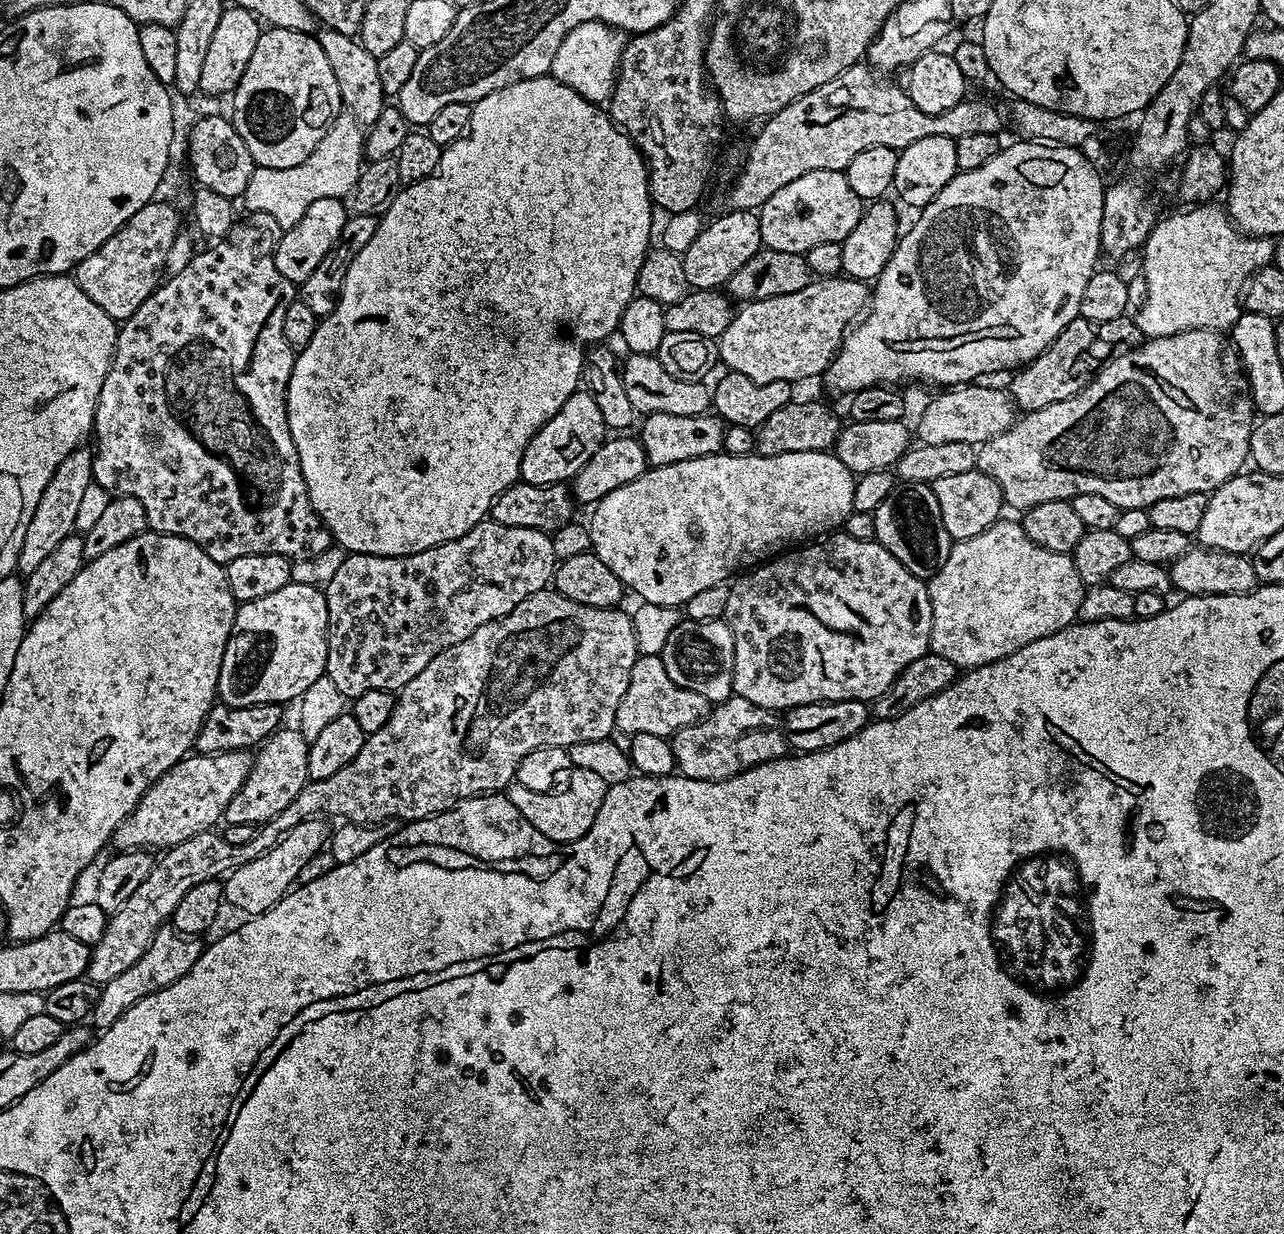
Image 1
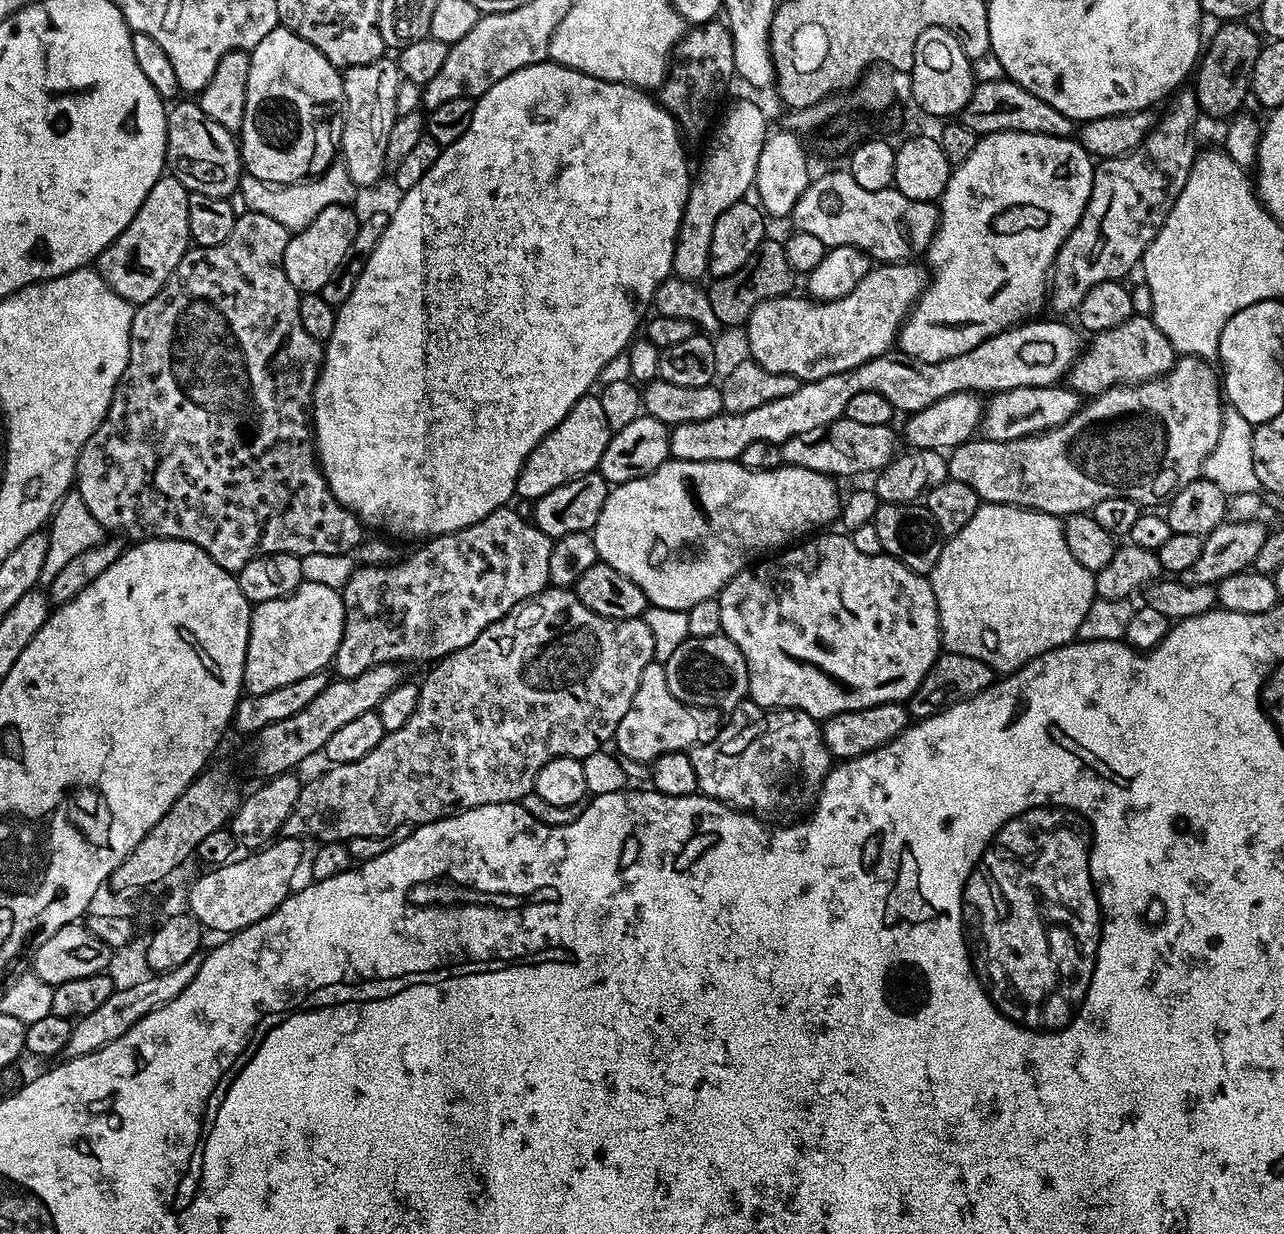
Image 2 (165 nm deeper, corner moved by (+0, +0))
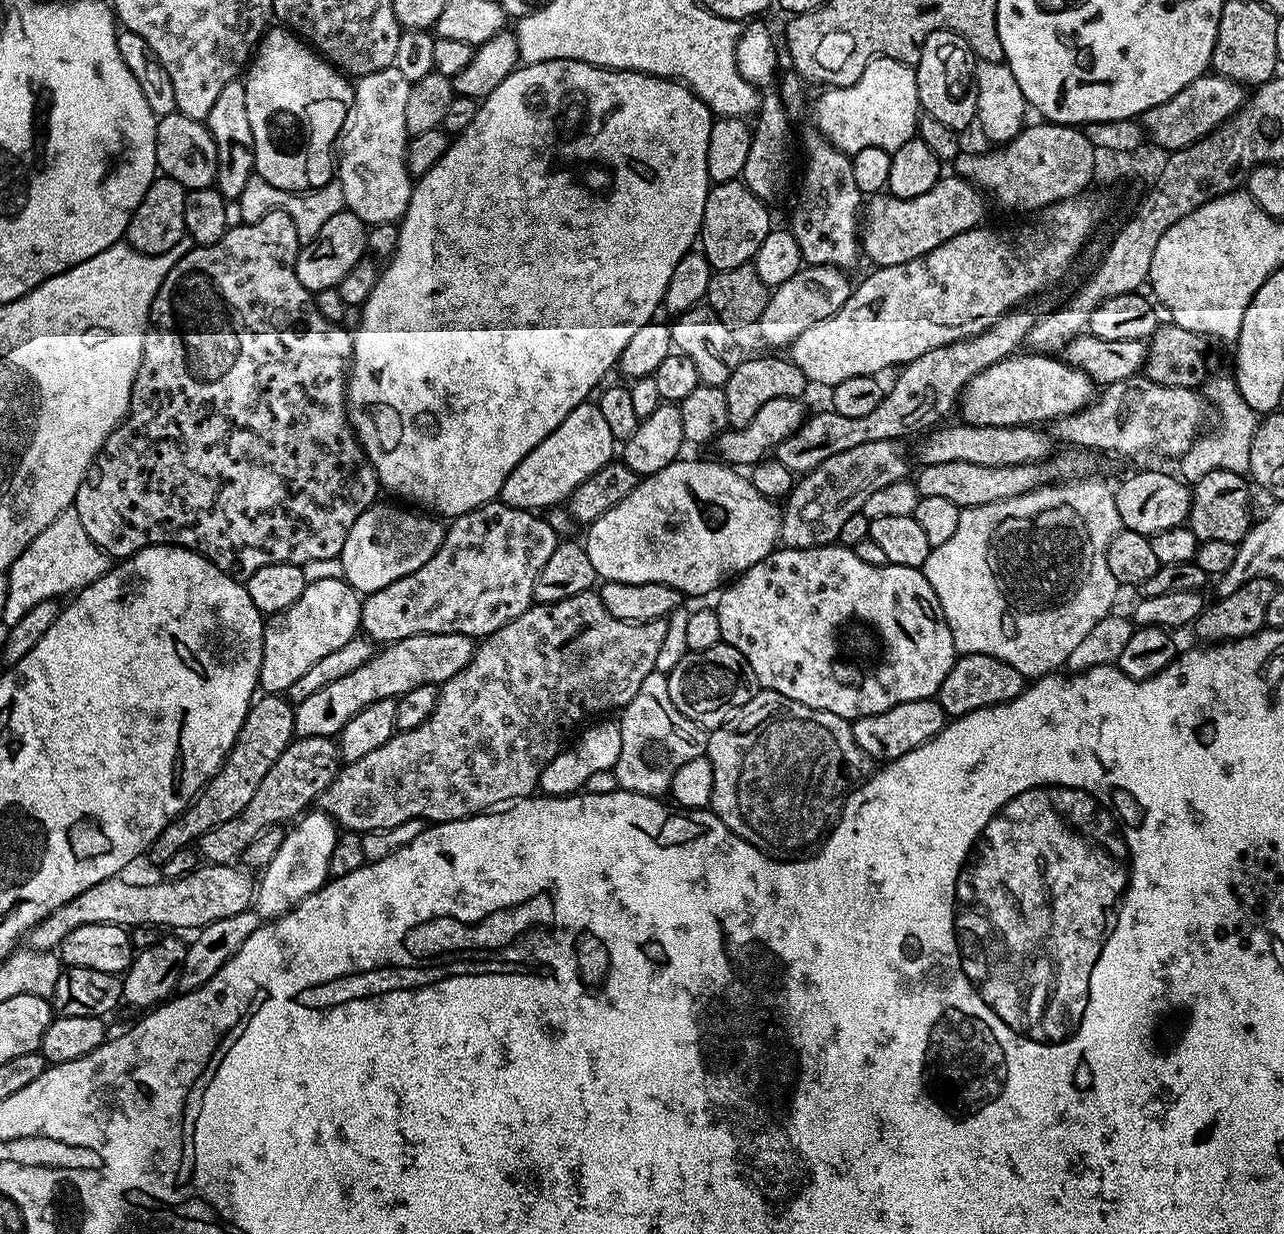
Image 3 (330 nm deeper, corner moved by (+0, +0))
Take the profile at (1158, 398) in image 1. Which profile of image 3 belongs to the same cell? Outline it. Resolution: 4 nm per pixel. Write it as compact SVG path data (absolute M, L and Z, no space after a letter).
M1068 450L1065 456L1059 454L1039 464L1018 464L1016 466L974 466L974 462L938 462L923 465L914 476L914 483L921 496L946 498L962 510L986 506L990 502L1009 500L1014 496L1039 488L1049 482L1067 482L1079 477L1080 460L1075 451Z

